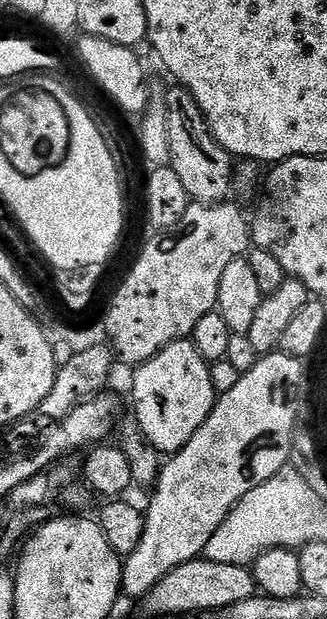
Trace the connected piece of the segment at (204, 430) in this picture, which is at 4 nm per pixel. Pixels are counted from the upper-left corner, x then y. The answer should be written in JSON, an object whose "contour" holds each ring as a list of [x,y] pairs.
{"contour":[[[273,351],[261,359],[249,373],[242,373],[238,384],[230,391],[219,394],[206,423],[194,431],[194,439],[163,462],[160,476],[151,490],[152,502],[144,513],[144,530],[138,547],[123,558],[122,593],[125,598],[143,599],[174,567],[197,560],[210,543],[214,531],[222,527],[226,515],[254,487],[262,487],[266,479],[289,468],[291,436],[301,420],[300,396],[304,393],[304,365],[298,357]]]}

